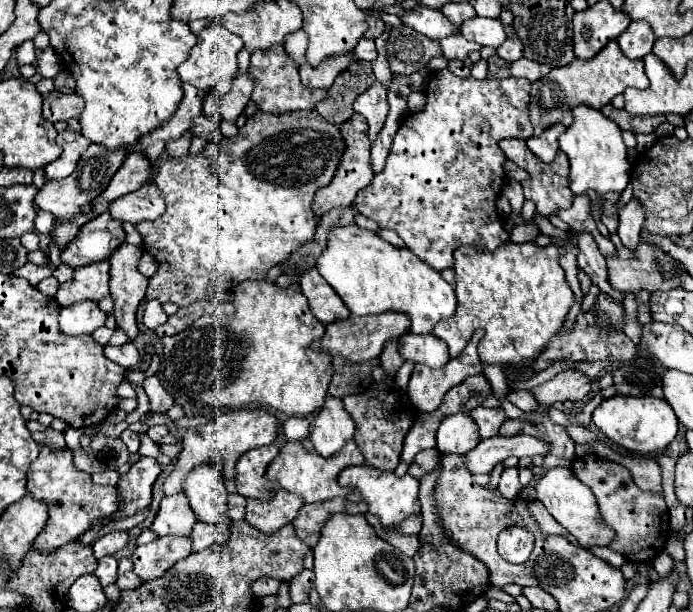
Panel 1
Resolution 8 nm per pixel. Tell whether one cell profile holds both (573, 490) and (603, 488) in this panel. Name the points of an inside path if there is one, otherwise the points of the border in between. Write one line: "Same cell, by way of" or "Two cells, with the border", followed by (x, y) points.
Two cells, with the border (572, 469), (575, 477), (581, 483), (590, 487), (591, 491), (595, 494), (600, 518), (603, 518), (604, 524), (615, 530), (616, 537), (612, 542)

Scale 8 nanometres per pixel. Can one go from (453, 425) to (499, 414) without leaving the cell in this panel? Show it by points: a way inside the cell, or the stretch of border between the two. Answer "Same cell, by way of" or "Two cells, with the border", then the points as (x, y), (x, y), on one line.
Two cells, with the border (470, 412), (471, 417), (475, 420), (476, 426), (478, 426), (480, 438), (482, 440)

